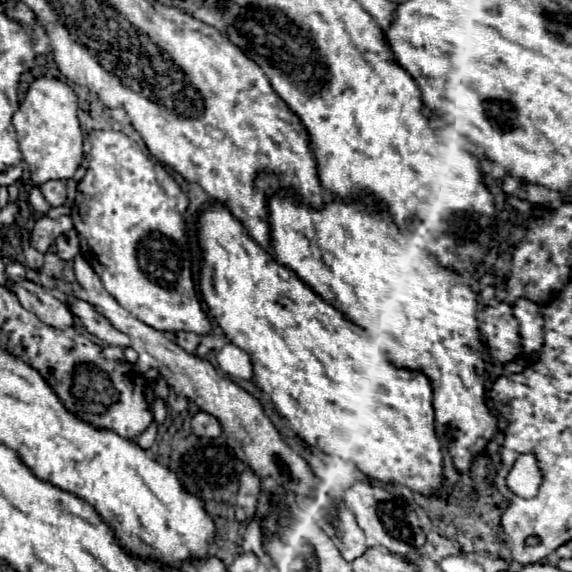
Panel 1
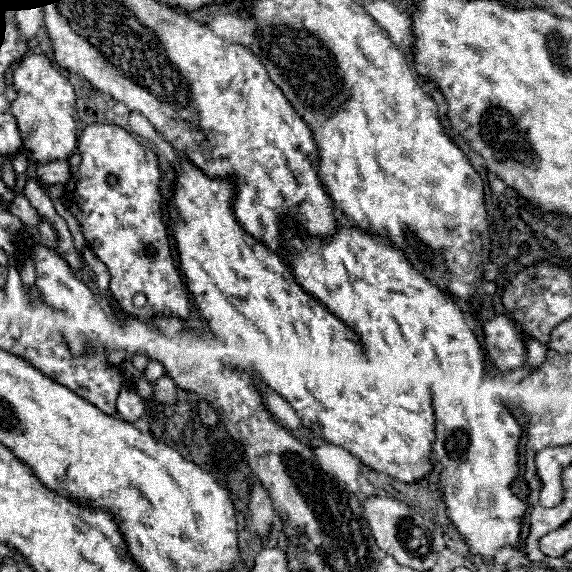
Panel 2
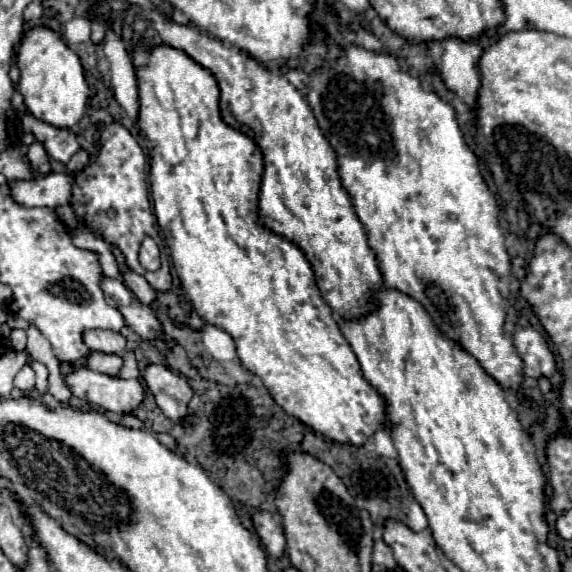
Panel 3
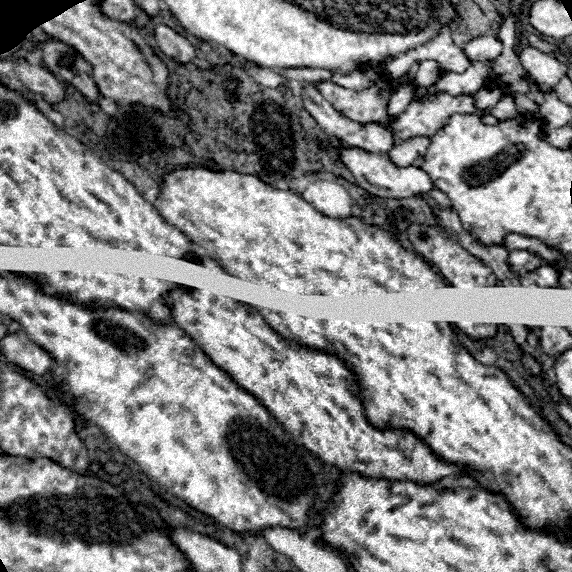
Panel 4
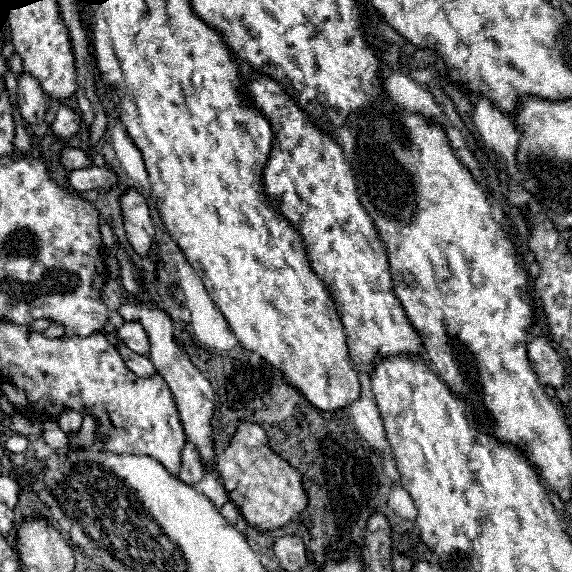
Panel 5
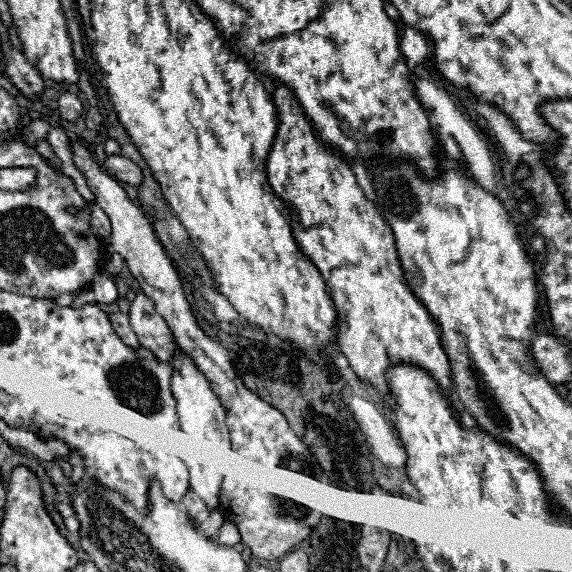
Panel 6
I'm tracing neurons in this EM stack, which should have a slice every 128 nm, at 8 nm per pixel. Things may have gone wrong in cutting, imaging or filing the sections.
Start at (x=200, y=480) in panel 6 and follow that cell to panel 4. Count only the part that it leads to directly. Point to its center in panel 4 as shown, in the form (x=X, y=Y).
(x=375, y=173)

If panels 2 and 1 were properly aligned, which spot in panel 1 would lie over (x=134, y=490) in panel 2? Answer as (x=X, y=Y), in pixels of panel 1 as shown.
(x=125, y=493)

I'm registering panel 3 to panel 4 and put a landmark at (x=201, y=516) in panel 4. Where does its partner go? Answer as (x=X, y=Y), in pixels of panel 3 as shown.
(x=460, y=130)

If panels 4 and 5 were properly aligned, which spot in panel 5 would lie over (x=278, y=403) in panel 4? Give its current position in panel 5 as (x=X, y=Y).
(x=342, y=193)

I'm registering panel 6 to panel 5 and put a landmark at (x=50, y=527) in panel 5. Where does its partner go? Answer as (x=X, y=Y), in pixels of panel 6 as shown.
(x=47, y=537)

